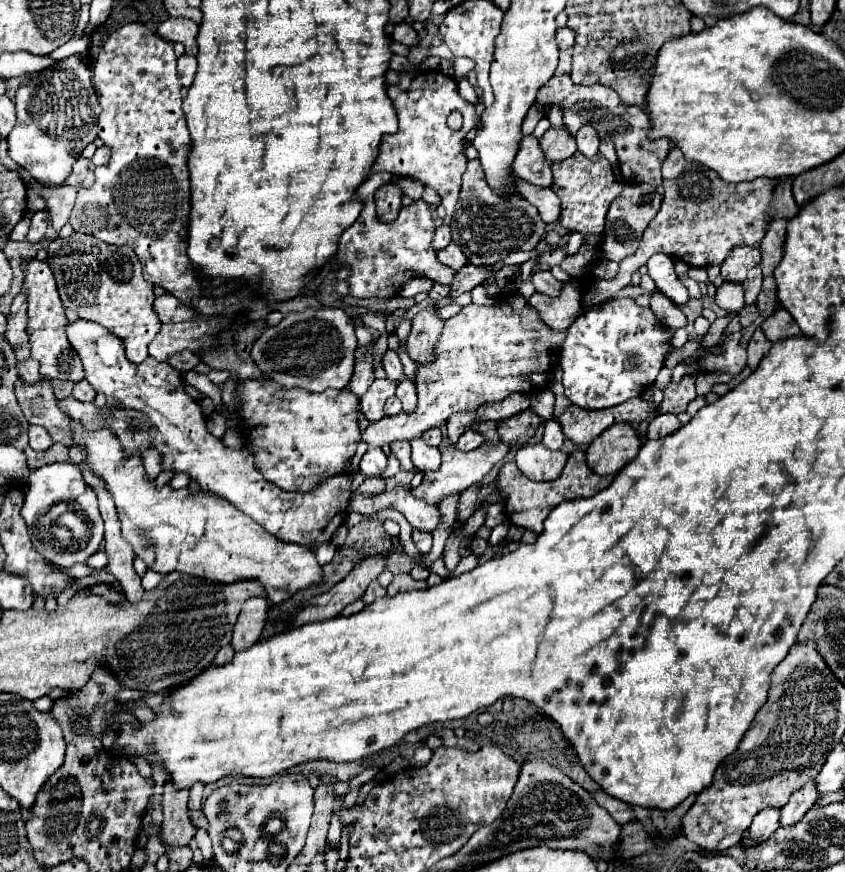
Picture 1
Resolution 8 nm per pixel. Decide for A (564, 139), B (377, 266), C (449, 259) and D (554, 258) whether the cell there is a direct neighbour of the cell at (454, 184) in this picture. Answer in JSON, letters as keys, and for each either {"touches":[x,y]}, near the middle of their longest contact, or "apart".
{"A":"apart","B":{"touches":[384,170]},"C":"apart","D":"apart"}

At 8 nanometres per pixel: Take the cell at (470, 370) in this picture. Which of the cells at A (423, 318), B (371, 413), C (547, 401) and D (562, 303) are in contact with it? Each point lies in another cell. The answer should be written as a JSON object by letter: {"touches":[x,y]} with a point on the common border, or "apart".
{"A":{"touches":[435,346]},"B":{"touches":[377,420]},"C":{"touches":[540,391]},"D":{"touches":[542,319]}}

